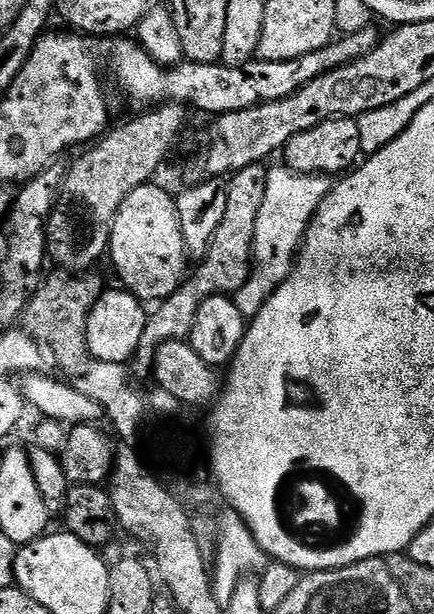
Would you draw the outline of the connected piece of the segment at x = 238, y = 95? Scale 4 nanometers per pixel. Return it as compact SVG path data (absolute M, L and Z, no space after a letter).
M371 25L360 33L335 38L334 42L324 49L304 53L304 57L292 61L264 61L255 58L239 67L230 67L221 61L183 61L177 67L167 69L154 61L142 48L141 43L130 37L118 37L111 42L114 44L110 47L110 67L114 70L119 85L130 94L132 102L139 103L139 108L150 109L155 105L173 101L191 108L194 106L196 110L210 115L209 117L217 117L292 97L292 93L304 89L308 81L316 81L316 77L372 53L372 49L376 49L379 42L377 26Z

